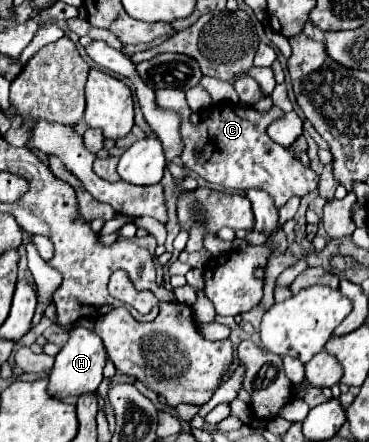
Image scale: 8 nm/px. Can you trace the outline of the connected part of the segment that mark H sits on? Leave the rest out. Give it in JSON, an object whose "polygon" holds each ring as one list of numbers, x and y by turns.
{"polygon":[[87,328,71,330,69,340,61,348,61,352,55,356,53,372,49,376,51,396,65,398,65,396,81,396,87,392,95,392,103,380,105,362,107,362,107,352,105,352,103,340,95,332,91,332]]}

